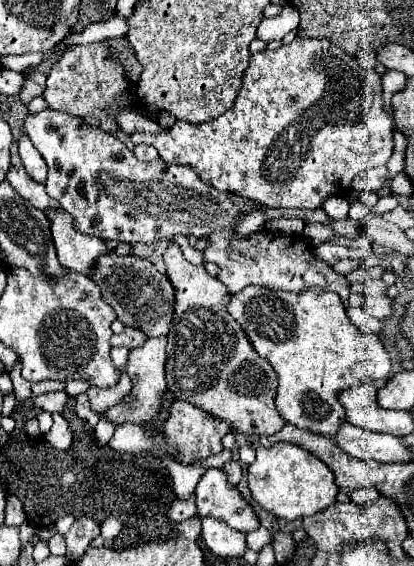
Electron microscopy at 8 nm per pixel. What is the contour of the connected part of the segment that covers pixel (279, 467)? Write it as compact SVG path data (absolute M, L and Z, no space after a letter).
M277 442L271 448L257 448L257 458L249 466L249 490L251 496L271 514L285 520L299 520L313 516L329 506L333 506L339 492L335 478L327 466L307 450L289 444Z

